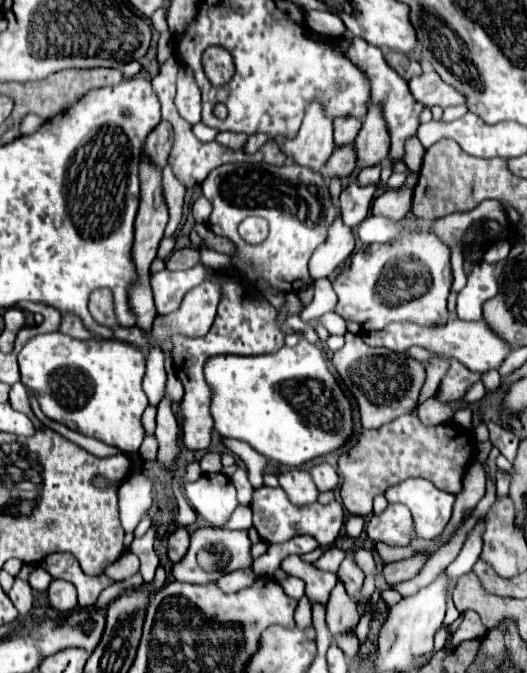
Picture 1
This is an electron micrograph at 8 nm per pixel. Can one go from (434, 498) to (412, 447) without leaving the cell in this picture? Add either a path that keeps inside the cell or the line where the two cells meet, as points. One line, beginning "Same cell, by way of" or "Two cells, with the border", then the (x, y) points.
Two cells, with the border (384, 494), (389, 487), (397, 485), (397, 483), (401, 483), (405, 479), (423, 478), (434, 483), (441, 491), (446, 491), (456, 496)

